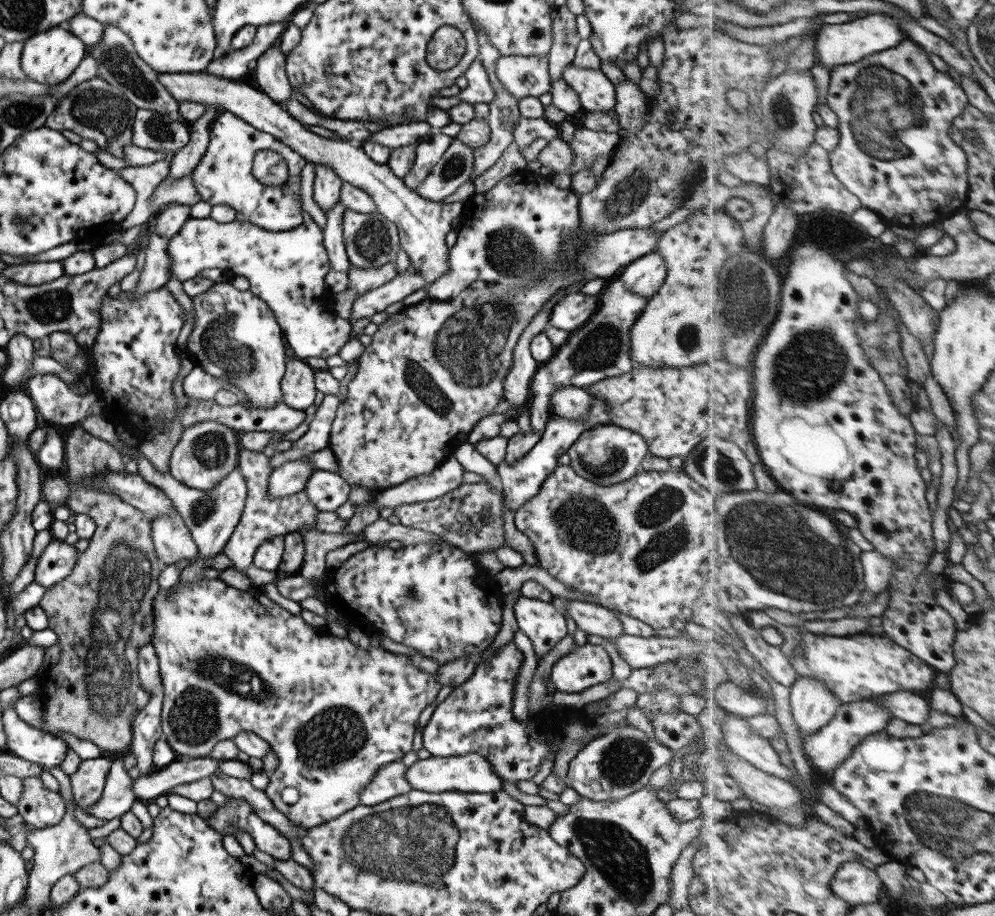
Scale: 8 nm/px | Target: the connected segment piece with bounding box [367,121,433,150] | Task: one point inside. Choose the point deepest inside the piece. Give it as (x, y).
(405, 134)

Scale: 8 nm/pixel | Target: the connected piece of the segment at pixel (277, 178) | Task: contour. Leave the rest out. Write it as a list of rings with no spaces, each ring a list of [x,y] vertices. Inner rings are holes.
[[[260,150],[253,159],[253,175],[266,186],[283,187],[287,183],[287,162],[272,150]]]

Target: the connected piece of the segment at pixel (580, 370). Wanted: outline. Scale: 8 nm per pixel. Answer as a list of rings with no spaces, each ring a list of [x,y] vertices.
[[[618,277],[609,279],[599,293],[599,306],[591,319],[576,331],[570,333],[568,340],[556,349],[550,361],[539,368],[532,379],[531,428],[544,431],[551,415],[551,396],[563,386],[587,387],[604,378],[622,376],[632,370],[634,362],[630,353],[630,329],[636,319],[643,314],[648,304],[648,296],[640,296],[630,291],[625,282]]]

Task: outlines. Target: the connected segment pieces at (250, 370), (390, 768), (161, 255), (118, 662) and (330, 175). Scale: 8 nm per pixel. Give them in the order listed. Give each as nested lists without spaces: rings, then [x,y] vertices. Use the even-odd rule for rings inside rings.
[[[229,282],[214,283],[202,294],[192,297],[195,309],[194,326],[187,340],[187,351],[193,364],[213,377],[235,384],[244,393],[248,407],[274,406],[283,402],[281,382],[287,369],[283,330],[274,311],[259,296],[238,290]]]
[[[402,759],[382,765],[360,793],[360,805],[374,806],[411,791]]]
[[[156,231],[150,234],[150,241],[144,251],[146,262],[141,272],[133,296],[143,296],[158,290],[169,281],[171,260],[167,251],[169,239],[160,236]]]
[[[75,425],[68,434],[65,441],[65,463],[68,466],[67,480],[71,486],[70,496],[67,498],[65,505],[76,513],[87,514],[94,519],[96,523],[95,533],[89,538],[89,545],[84,550],[83,554],[78,555],[76,565],[72,569],[72,573],[68,574],[64,581],[58,583],[54,587],[49,587],[42,597],[42,601],[38,604],[43,608],[48,618],[48,628],[58,636],[58,643],[62,647],[60,661],[44,677],[36,677],[40,682],[41,692],[38,693],[42,700],[42,709],[45,718],[43,721],[42,730],[50,732],[50,734],[58,734],[61,732],[68,732],[68,734],[75,734],[78,738],[91,740],[100,750],[108,750],[108,752],[124,752],[127,753],[133,737],[133,730],[131,721],[136,714],[136,700],[135,696],[138,690],[141,689],[141,682],[139,681],[139,670],[137,669],[137,656],[141,646],[153,641],[154,636],[154,602],[159,599],[160,594],[164,591],[158,584],[158,578],[164,567],[158,563],[158,556],[153,546],[151,537],[151,520],[146,519],[144,513],[138,510],[135,506],[124,502],[118,495],[111,492],[105,492],[101,488],[95,488],[93,484],[87,482],[88,479],[105,473],[106,471],[118,472],[124,471],[123,454],[107,440],[92,436],[84,427]]]
[[[315,164],[316,172],[313,185],[313,199],[325,214],[339,202],[343,180],[325,164]]]

